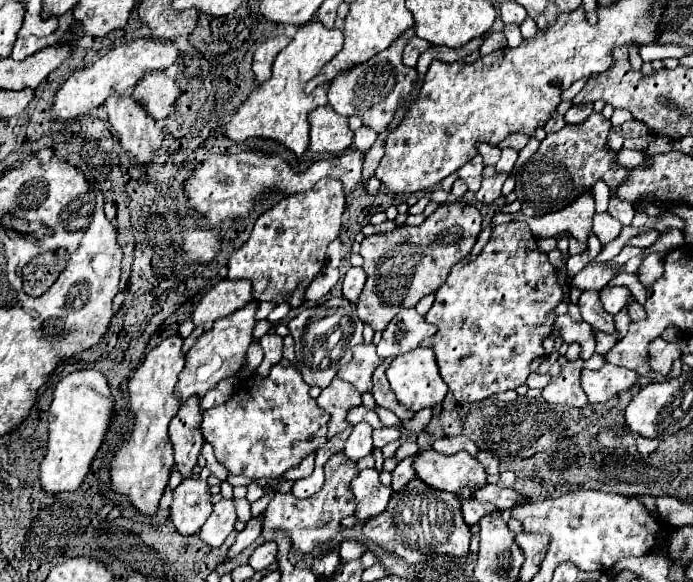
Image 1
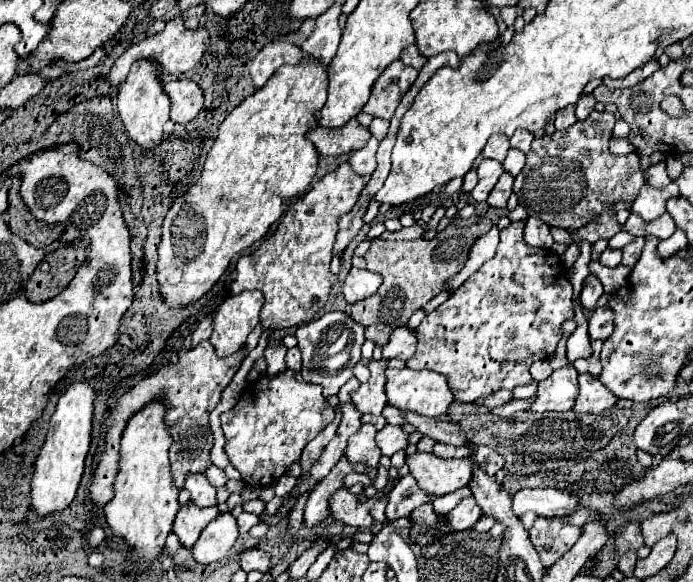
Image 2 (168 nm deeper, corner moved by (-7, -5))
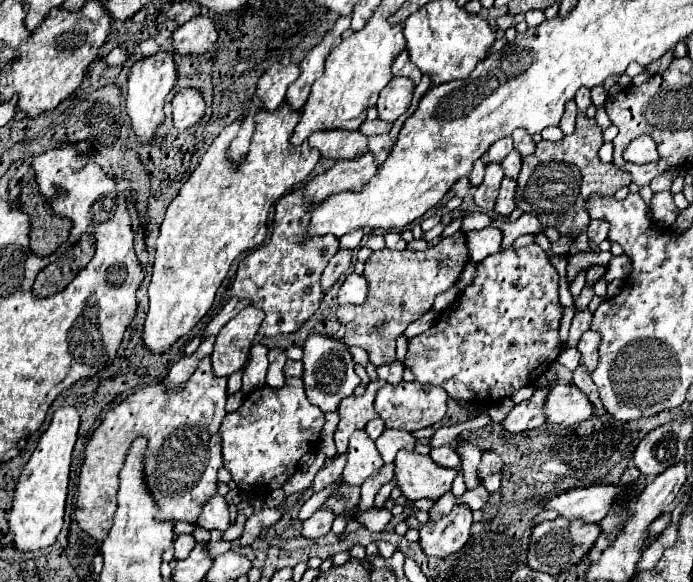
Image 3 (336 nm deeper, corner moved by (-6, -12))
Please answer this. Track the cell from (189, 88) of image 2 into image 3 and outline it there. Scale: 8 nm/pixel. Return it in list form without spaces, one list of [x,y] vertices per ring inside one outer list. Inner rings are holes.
[[[195,88],[179,90],[173,96],[171,106],[173,106],[173,124],[177,128],[189,128],[195,122],[199,122],[205,114],[205,100],[201,92]]]

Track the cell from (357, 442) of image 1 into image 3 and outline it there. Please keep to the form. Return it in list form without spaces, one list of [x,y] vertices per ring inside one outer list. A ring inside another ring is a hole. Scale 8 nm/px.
[[[355,430],[347,448],[343,482],[351,486],[361,486],[367,478],[377,474],[381,466],[383,466],[383,458],[379,456],[375,442],[367,436],[365,430]]]

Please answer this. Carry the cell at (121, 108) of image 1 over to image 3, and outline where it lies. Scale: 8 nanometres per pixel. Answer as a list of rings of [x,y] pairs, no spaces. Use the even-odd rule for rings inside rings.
[[[157,52],[155,56],[143,58],[139,62],[133,64],[131,74],[127,78],[127,100],[125,100],[125,108],[127,108],[127,116],[131,120],[131,128],[137,136],[139,142],[149,142],[157,128],[163,124],[165,120],[165,102],[167,102],[167,94],[171,92],[173,84],[177,80],[177,70],[175,70],[175,62],[173,62],[173,54],[171,52]]]

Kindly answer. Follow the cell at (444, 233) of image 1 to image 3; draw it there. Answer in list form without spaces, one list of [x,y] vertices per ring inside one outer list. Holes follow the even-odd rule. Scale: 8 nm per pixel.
[[[459,230],[451,238],[441,238],[433,248],[423,252],[413,250],[377,250],[365,262],[363,276],[369,282],[367,300],[361,306],[339,306],[337,318],[347,326],[343,336],[347,346],[361,346],[369,352],[371,364],[381,366],[395,360],[395,340],[405,328],[421,318],[431,306],[437,294],[451,288],[465,264],[469,262],[467,240]],[[379,266],[379,268],[377,268]],[[379,270],[379,272],[377,272]]]

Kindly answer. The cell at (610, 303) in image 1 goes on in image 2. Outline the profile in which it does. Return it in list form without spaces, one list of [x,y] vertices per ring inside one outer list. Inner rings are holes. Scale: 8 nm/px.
[[[600,307],[588,319],[588,335],[592,341],[596,341],[596,339],[604,341],[604,337],[608,337],[608,333],[612,333],[612,311]]]

